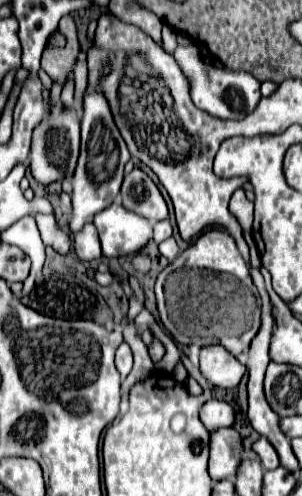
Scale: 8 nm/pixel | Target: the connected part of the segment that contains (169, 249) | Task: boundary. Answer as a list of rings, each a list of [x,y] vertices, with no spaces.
[[[168,238],[168,240],[160,242],[160,244],[158,244],[158,248],[160,248],[160,254],[168,258],[168,262],[176,260],[176,256],[178,256],[178,244],[176,244],[176,240],[174,240],[174,238]]]

